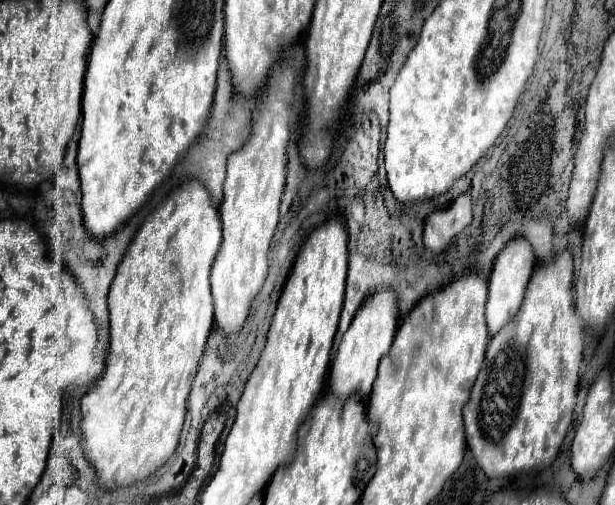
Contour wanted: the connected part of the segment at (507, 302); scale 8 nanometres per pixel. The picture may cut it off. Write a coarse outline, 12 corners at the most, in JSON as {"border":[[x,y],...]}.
{"border":[[512,238],[490,274],[490,336],[516,316],[534,266],[526,238]]}

